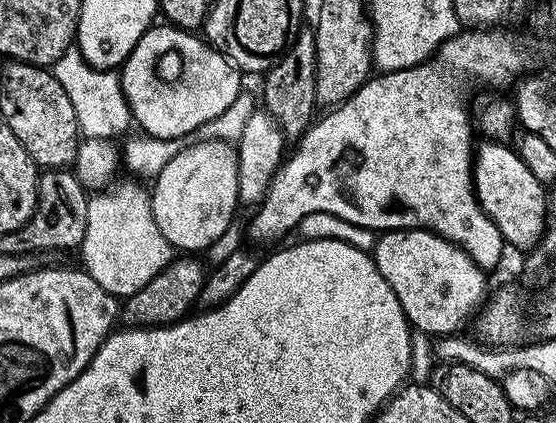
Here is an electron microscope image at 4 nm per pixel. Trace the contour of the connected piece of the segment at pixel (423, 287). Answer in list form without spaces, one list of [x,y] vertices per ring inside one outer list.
[[[390,229],[381,232],[377,237],[380,238],[376,241],[376,253],[374,252],[376,266],[382,279],[390,283],[394,295],[398,295],[398,303],[406,315],[409,326],[417,334],[459,334],[460,325],[466,325],[485,300],[485,270],[479,269],[474,259],[470,259],[470,255],[463,253],[457,245],[449,245],[444,237],[435,236],[427,229]]]

